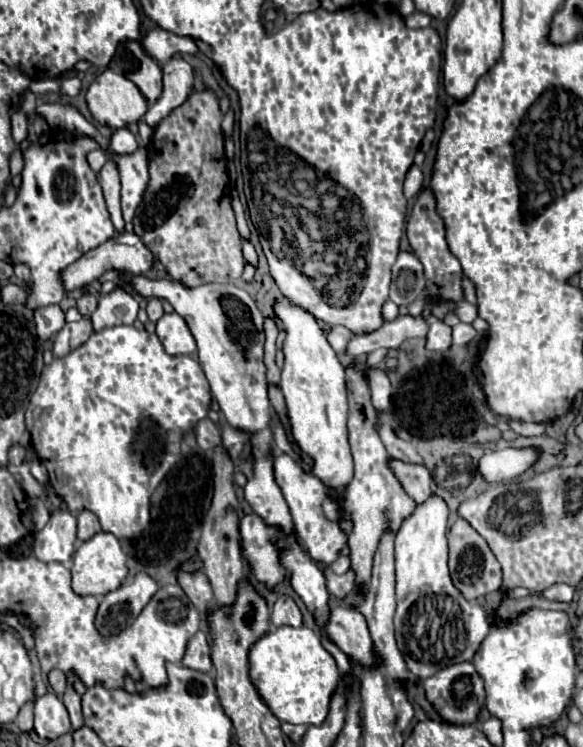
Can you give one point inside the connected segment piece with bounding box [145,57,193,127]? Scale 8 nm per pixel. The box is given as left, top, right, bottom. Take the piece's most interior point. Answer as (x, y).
(177, 74)

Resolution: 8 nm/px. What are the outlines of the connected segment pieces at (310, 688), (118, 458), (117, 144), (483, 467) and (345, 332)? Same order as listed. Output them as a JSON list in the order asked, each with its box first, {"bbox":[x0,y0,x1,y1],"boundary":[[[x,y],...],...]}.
[{"bbox":[249,627,341,725],"boundary":[[[279,627],[259,639],[249,651],[249,677],[279,721],[295,725],[321,725],[341,679],[335,659],[323,649],[319,633],[309,627]]]},{"bbox":[25,325,211,539],"boundary":[[[117,325],[117,327],[105,327],[103,331],[93,331],[93,335],[73,351],[69,351],[65,357],[53,359],[53,363],[45,365],[39,377],[39,385],[35,393],[31,395],[29,407],[25,411],[25,425],[31,433],[31,443],[35,449],[35,455],[45,465],[49,473],[49,485],[51,489],[67,503],[69,511],[79,515],[79,511],[91,511],[97,515],[101,529],[107,533],[113,533],[117,539],[129,539],[139,535],[147,523],[149,523],[149,497],[159,487],[163,477],[175,467],[175,461],[181,457],[181,441],[187,431],[195,431],[201,419],[207,417],[211,409],[211,387],[207,385],[207,377],[203,373],[203,367],[199,361],[195,361],[189,355],[169,355],[163,349],[163,343],[155,333],[147,333],[145,329],[135,329],[133,325]]]},{"bbox":[109,129,139,155],"boundary":[[[117,129],[109,141],[111,149],[115,153],[121,153],[121,155],[127,155],[127,153],[135,153],[135,149],[139,149],[139,143],[137,143],[137,137],[129,131],[129,129]]]},{"bbox":[479,449,539,481],"boundary":[[[499,449],[493,453],[487,453],[479,461],[479,471],[487,481],[507,481],[523,471],[527,471],[537,461],[539,451],[537,449]]]},{"bbox":[327,325,353,355],"boundary":[[[333,325],[331,331],[329,331],[329,335],[327,335],[331,347],[333,347],[339,355],[341,355],[343,351],[347,351],[347,345],[349,345],[351,337],[353,337],[353,333],[351,333],[349,329],[341,327],[341,325]]]}]

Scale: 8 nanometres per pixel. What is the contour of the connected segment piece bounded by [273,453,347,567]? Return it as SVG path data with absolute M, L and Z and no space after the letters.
M279 453L275 455L273 459L273 469L275 469L275 481L277 485L281 487L283 491L283 497L289 505L289 511L291 511L291 517L293 517L293 523L295 523L295 529L297 529L297 535L301 537L307 553L319 561L323 567L331 565L339 555L341 555L341 549L347 545L347 533L341 529L339 521L329 521L321 509L321 503L323 499L327 497L325 495L325 487L323 483L313 477L313 475L307 475L289 455L285 453Z

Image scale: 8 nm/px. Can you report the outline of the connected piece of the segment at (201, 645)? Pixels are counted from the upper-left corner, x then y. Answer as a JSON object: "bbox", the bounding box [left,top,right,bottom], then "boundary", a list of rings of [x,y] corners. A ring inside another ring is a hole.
{"bbox":[183,631,213,671],"boundary":[[[203,631],[191,637],[187,645],[187,653],[183,657],[183,665],[189,669],[197,669],[197,671],[209,671],[213,667],[211,657],[209,657],[209,641]]]}

